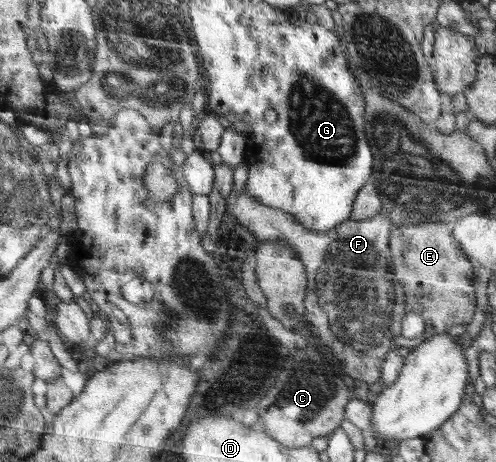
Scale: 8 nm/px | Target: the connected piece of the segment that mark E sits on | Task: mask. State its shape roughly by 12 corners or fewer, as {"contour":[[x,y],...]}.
{"contour":[[450,221],[402,224],[391,258],[431,336],[468,325],[472,262]]}

